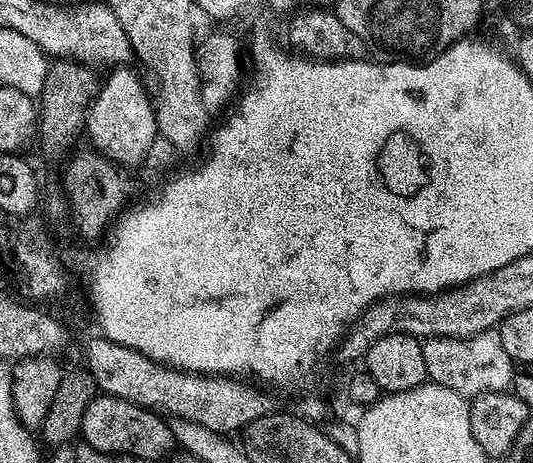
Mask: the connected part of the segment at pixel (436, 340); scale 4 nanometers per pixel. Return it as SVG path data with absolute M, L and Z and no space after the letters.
M496 331L481 332L468 338L433 334L429 341L426 339L422 343L421 349L426 377L463 397L476 398L484 392L500 394L513 383L515 362L507 350L503 350L503 342Z

